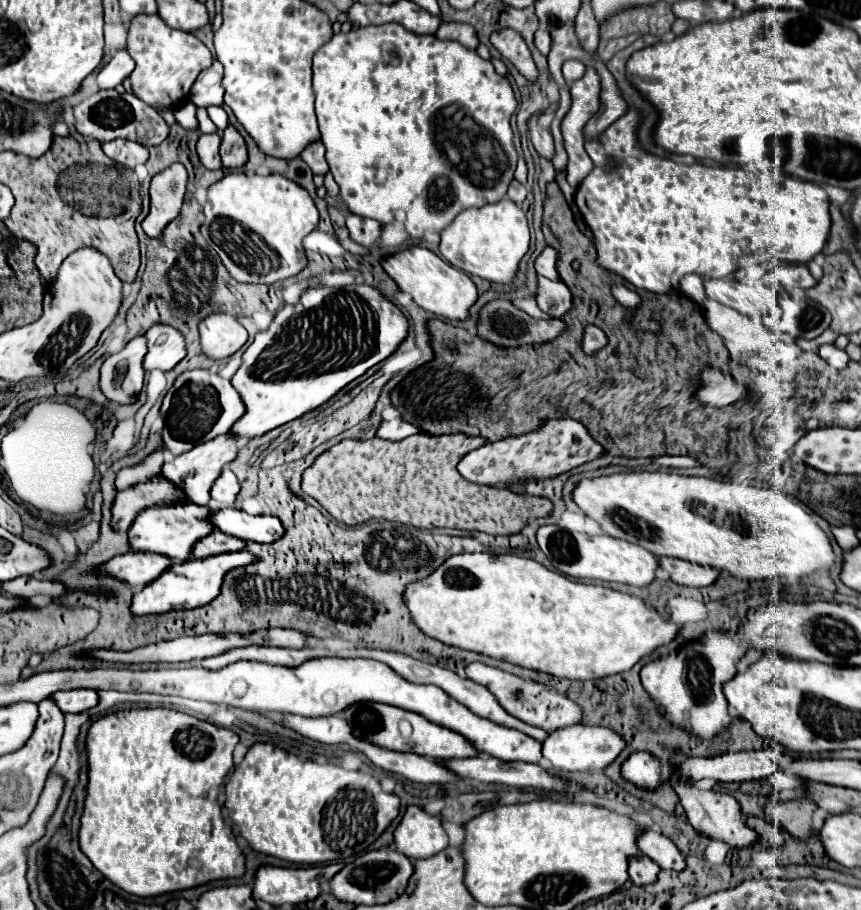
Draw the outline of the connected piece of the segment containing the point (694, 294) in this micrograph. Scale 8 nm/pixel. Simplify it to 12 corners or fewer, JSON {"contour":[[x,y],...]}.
{"contour":[[688,274],[680,282],[680,292],[702,304],[706,300],[704,280]]}

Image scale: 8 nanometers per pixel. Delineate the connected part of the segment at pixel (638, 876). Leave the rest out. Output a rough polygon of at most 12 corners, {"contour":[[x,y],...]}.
{"contour":[[644,854],[630,856],[634,884],[654,882],[658,864]]}

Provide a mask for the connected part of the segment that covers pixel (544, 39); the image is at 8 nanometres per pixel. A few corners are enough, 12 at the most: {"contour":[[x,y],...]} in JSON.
{"contour":[[538,30],[536,48],[546,56],[550,52],[550,34]]}

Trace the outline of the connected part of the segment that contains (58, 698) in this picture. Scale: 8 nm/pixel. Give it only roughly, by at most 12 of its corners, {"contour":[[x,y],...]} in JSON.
{"contour":[[94,690],[50,696],[62,712],[84,712],[98,704]]}

